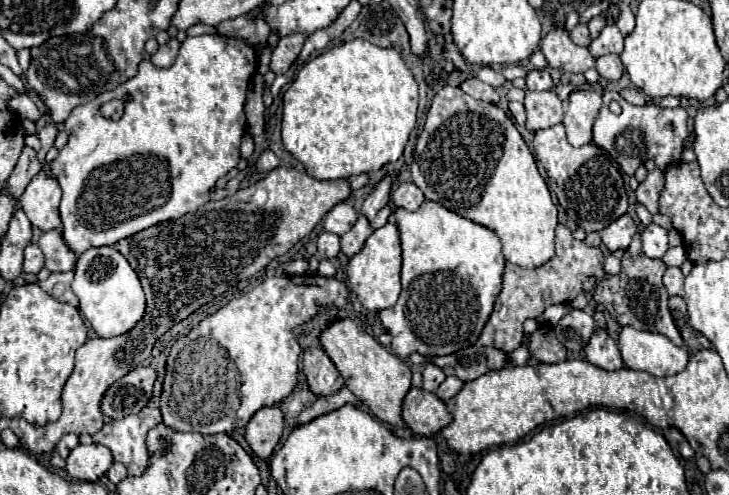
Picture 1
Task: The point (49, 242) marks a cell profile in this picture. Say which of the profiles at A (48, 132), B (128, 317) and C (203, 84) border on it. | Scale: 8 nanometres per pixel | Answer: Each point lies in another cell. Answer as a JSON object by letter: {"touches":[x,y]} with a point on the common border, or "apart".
{"A":"apart","B":{"touches":[75,263]},"C":{"touches":[68,244]}}

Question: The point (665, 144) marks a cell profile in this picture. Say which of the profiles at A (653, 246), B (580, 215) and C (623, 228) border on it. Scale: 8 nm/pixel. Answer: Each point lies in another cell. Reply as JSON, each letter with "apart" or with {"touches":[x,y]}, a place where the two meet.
{"A":"apart","B":{"touches":[609,154]},"C":"apart"}

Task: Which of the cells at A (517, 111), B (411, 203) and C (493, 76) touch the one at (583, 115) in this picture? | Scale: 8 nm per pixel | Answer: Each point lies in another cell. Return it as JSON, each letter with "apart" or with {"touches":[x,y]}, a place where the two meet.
{"A":"apart","B":"apart","C":"apart"}

